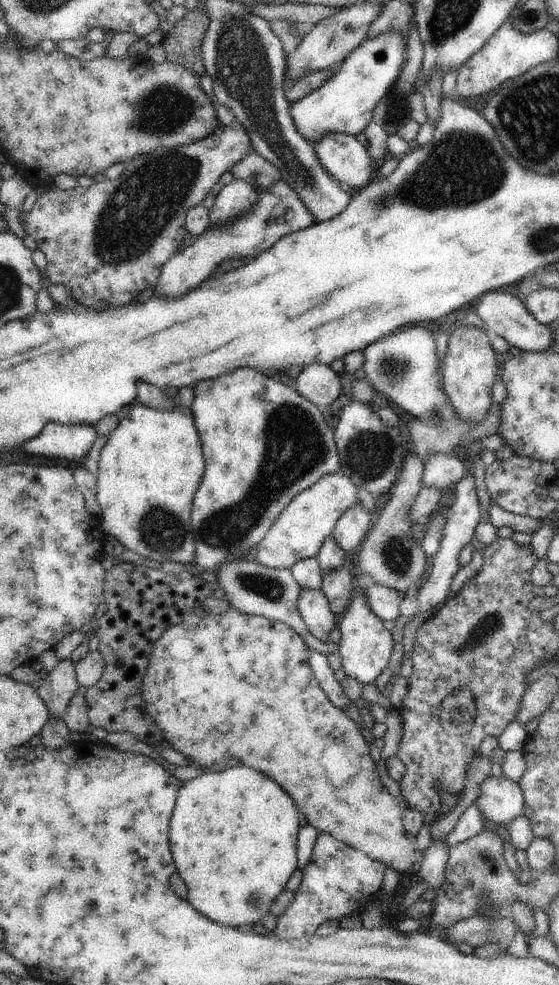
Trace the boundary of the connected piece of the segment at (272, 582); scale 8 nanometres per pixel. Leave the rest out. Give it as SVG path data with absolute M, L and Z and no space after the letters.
M242 557L238 560L223 562L213 571L217 576L216 586L224 590L224 600L227 600L229 606L234 607L238 612L247 615L260 615L291 626L298 636L302 637L302 641L307 644L310 651L324 654L327 658L339 651L338 643L322 642L308 630L306 623L302 620L297 609L297 598L301 586L294 580L291 569L271 569L251 558Z

